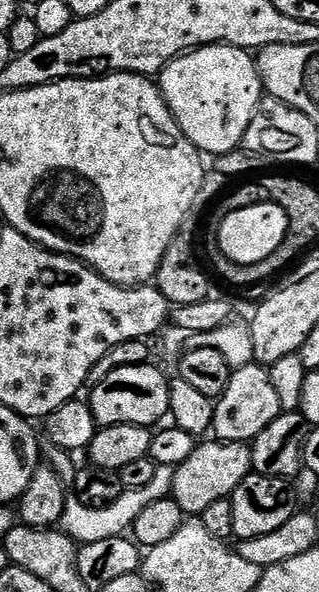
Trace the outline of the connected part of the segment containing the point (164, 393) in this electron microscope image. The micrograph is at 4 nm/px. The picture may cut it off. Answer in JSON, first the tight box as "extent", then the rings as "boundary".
{"extent":[88,362,170,428],"boundary":[[[147,362],[112,370],[112,374],[108,374],[100,386],[89,389],[88,403],[98,425],[104,428],[117,424],[154,426],[167,419],[170,410],[170,380],[152,365],[154,364]]]}

